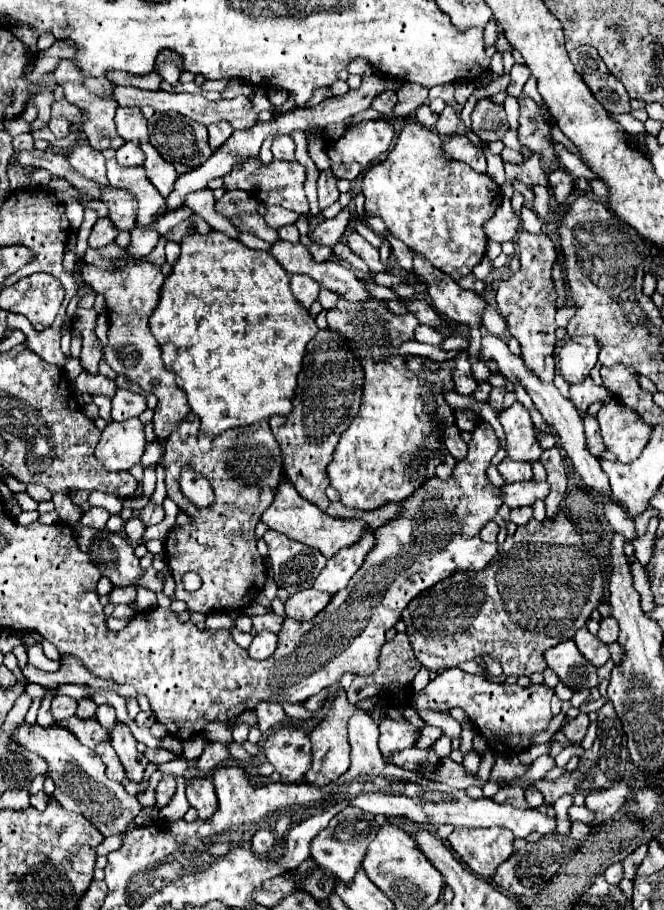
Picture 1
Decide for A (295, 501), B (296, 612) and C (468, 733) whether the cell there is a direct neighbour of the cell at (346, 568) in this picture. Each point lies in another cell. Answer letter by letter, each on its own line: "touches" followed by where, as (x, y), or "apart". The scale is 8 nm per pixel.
A: touches (348, 546)
B: touches (321, 591)
C: apart

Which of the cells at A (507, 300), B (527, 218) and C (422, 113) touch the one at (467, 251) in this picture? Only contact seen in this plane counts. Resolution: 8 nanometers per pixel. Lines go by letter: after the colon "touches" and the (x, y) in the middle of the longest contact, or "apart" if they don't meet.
A: apart
B: apart
C: touches (423, 125)

